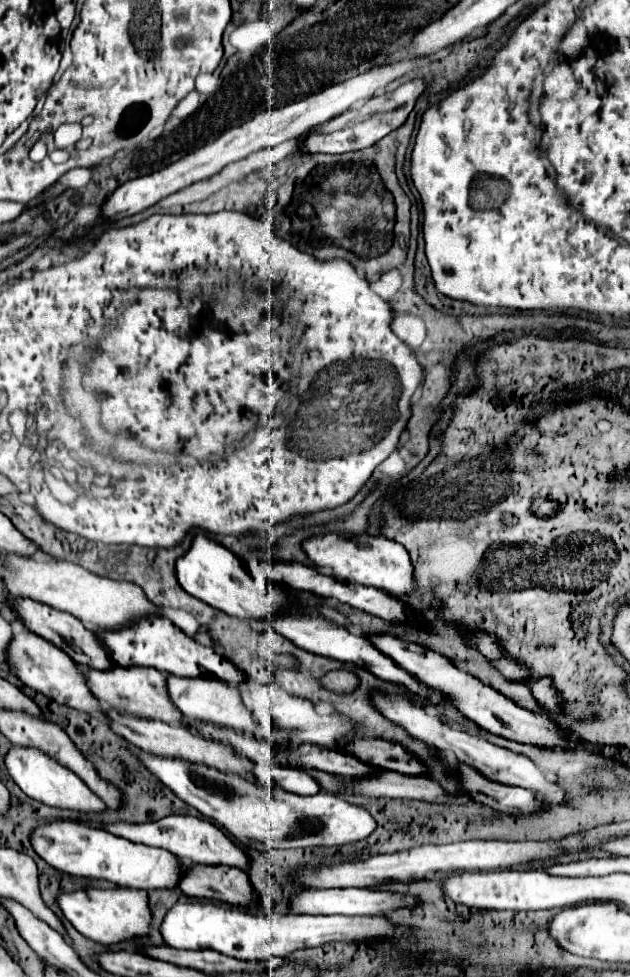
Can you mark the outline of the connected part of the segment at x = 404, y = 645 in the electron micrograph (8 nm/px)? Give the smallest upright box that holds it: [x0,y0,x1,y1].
[370,634,574,748]

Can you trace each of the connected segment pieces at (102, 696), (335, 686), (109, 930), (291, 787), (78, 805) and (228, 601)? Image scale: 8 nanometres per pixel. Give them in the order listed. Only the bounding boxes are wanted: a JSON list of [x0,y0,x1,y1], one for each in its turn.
[[82,666,182,726],[322,670,358,692],[56,888,150,944],[252,766,320,794],[4,746,106,812],[176,534,288,620]]

